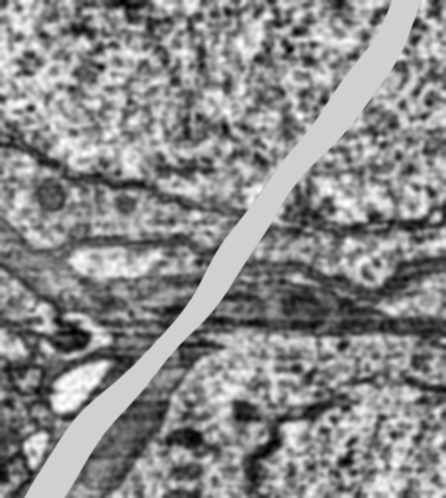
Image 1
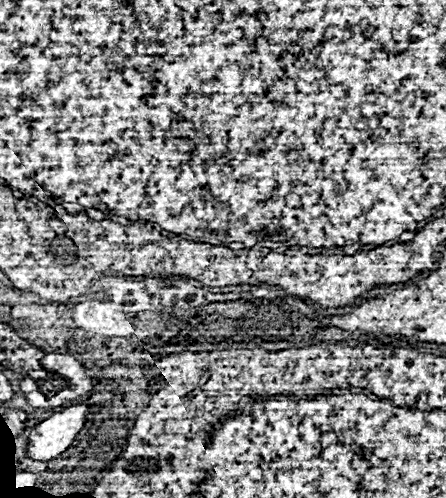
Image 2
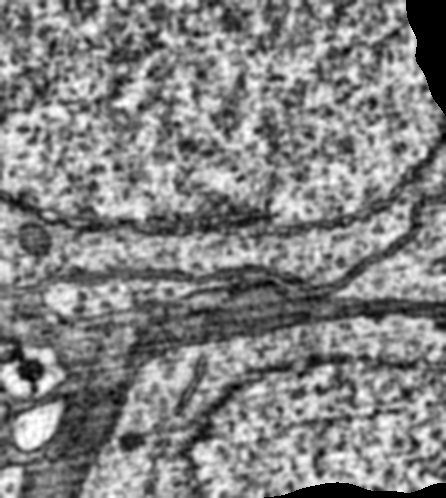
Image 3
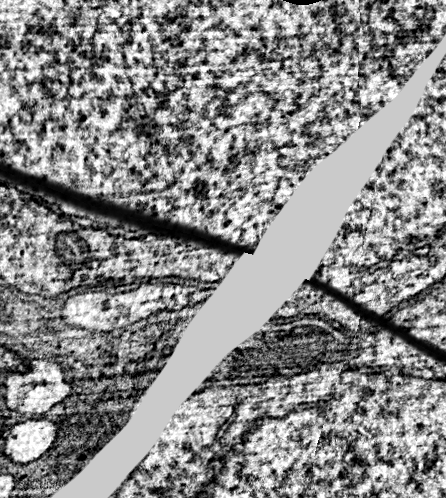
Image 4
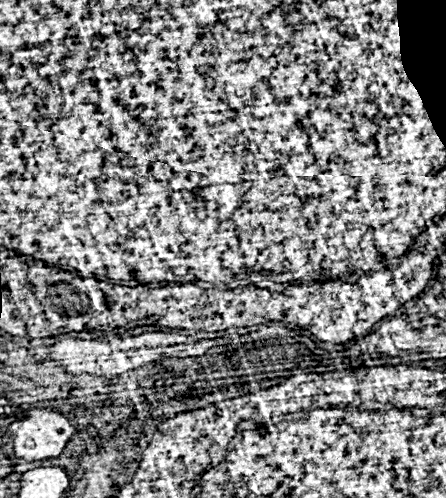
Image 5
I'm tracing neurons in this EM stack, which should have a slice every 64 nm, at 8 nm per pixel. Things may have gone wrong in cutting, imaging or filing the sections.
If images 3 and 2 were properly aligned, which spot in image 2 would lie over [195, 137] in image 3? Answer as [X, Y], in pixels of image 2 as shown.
[226, 150]

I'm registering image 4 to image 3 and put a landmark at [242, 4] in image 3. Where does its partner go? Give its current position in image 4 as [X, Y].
[280, 51]

